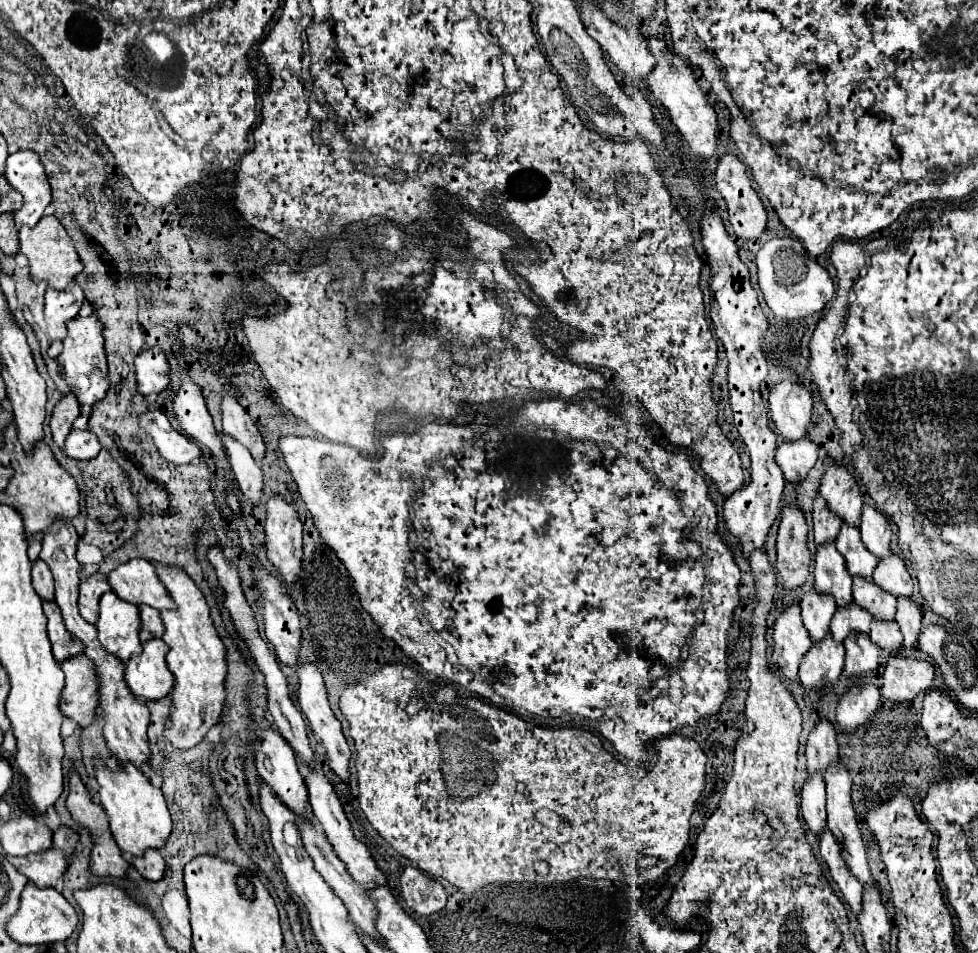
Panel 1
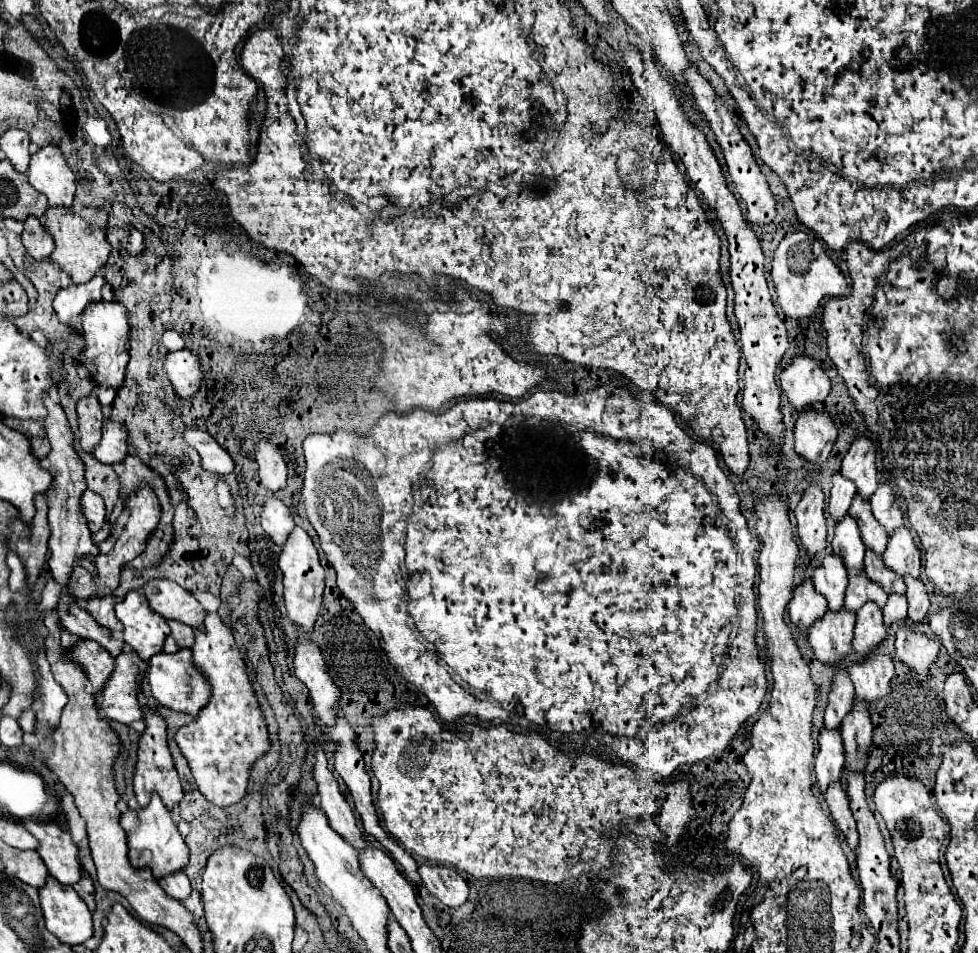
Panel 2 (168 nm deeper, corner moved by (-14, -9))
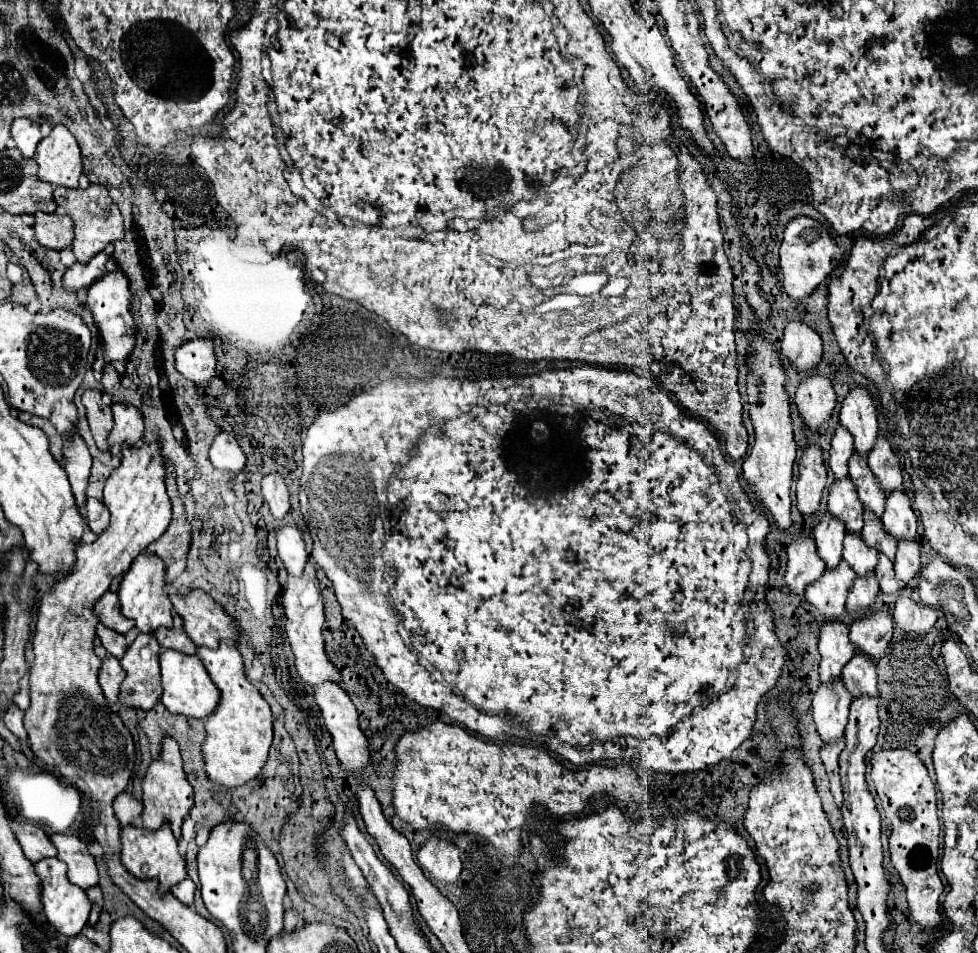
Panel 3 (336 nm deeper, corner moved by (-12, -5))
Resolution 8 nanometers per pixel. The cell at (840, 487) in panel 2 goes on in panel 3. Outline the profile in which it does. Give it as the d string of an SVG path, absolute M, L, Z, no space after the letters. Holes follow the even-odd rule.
M840 423L834 431L832 437L832 447L830 447L830 469L834 471L836 479L842 479L848 475L848 459L854 453L854 445L852 445L852 437L848 433L848 429L844 429Z

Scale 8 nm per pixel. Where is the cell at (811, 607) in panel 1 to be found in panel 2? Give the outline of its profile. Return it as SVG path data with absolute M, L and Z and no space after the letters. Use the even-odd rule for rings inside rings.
M826 555L820 565L814 571L814 587L818 593L828 601L828 611L838 611L842 609L846 585L848 585L848 573L844 569L844 561L834 555Z

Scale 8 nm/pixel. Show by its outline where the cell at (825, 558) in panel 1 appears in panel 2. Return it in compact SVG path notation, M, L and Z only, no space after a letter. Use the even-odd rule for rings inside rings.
M846 517L842 523L836 525L834 539L832 539L834 555L844 559L848 573L862 573L864 571L864 543L858 531L858 525L852 517Z

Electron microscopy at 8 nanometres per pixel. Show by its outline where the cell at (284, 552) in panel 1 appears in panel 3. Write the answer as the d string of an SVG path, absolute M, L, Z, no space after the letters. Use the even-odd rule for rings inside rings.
M308 561L304 577L288 577L288 585L282 595L282 607L286 613L286 635L290 641L290 647L296 655L296 669L298 675L310 685L320 685L324 681L342 683L342 677L338 669L328 661L328 655L324 651L324 637L322 637L322 623L324 623L324 607L320 597L320 585L316 579L316 569L312 561Z

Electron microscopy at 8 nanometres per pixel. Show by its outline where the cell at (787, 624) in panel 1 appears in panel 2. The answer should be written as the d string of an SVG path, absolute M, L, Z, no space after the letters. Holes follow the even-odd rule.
M806 579L794 591L794 597L790 599L790 605L788 605L788 613L790 613L794 629L798 631L808 631L812 625L816 625L822 613L826 613L826 601L814 589L810 579Z

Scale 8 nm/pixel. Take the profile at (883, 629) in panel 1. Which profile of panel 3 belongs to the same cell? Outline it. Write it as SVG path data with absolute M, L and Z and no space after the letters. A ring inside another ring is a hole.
M878 551L876 577L878 577L878 583L880 583L880 591L882 593L898 593L898 591L902 591L902 585L896 581L896 575L894 575L892 561L882 551Z

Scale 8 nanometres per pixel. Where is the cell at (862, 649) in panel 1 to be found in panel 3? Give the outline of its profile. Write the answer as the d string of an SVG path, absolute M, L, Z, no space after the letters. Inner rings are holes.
M868 573L868 577L856 577L856 581L852 583L852 589L848 591L846 609L852 613L858 613L858 615L868 613L874 605L878 591L880 591L880 587L878 587L874 573Z

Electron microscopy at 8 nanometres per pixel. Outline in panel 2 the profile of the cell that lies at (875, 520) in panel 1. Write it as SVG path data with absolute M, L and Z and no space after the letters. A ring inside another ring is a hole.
M880 483L876 493L870 499L872 513L876 521L886 529L886 533L894 533L894 529L900 529L904 525L902 511L896 501L896 491L890 483Z

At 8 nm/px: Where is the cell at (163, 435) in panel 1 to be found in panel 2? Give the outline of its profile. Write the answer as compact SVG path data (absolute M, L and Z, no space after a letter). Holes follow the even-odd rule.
M186 429L184 441L186 441L186 445L190 445L192 449L198 451L198 455L202 459L202 467L206 471L220 473L220 475L232 473L232 469L234 469L232 457L206 431Z

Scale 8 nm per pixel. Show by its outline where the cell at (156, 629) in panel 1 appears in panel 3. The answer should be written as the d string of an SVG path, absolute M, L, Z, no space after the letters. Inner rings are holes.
M174 613L174 625L170 629L158 629L156 631L156 639L164 649L182 651L188 655L196 653L196 645L192 643L188 633L184 631L184 621L180 621L178 613Z

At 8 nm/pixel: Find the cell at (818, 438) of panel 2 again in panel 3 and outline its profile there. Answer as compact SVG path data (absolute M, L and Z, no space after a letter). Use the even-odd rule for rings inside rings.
M812 373L802 379L794 397L802 421L810 429L818 429L836 407L836 393L832 381L820 373Z

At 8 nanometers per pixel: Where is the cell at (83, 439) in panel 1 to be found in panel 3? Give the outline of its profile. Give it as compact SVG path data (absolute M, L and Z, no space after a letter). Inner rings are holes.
M112 403L114 429L108 435L108 445L134 445L144 433L144 419L140 409L132 403Z

